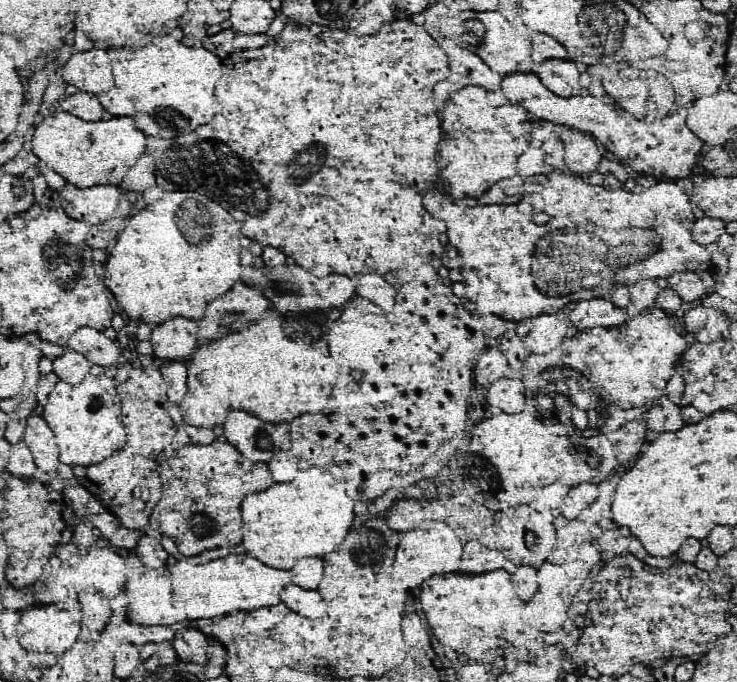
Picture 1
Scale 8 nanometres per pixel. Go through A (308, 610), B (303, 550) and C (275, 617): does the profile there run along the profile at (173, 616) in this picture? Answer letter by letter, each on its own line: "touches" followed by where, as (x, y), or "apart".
A: touches (297, 587)
B: touches (273, 567)
C: touches (262, 607)

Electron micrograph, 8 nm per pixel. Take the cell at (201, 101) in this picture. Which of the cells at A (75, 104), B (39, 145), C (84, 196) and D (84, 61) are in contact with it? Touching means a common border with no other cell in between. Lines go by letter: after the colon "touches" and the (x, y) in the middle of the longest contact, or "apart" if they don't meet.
A: touches (100, 105)
B: touches (132, 122)
C: apart
D: touches (111, 82)

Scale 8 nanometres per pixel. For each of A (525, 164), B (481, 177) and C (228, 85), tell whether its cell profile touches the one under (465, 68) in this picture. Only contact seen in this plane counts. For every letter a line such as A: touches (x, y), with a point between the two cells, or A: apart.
A: apart
B: touches (461, 89)
C: touches (443, 78)

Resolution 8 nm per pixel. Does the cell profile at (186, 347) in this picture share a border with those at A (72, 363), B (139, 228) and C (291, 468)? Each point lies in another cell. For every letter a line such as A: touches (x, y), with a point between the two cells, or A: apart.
A: apart
B: touches (177, 315)
C: apart

